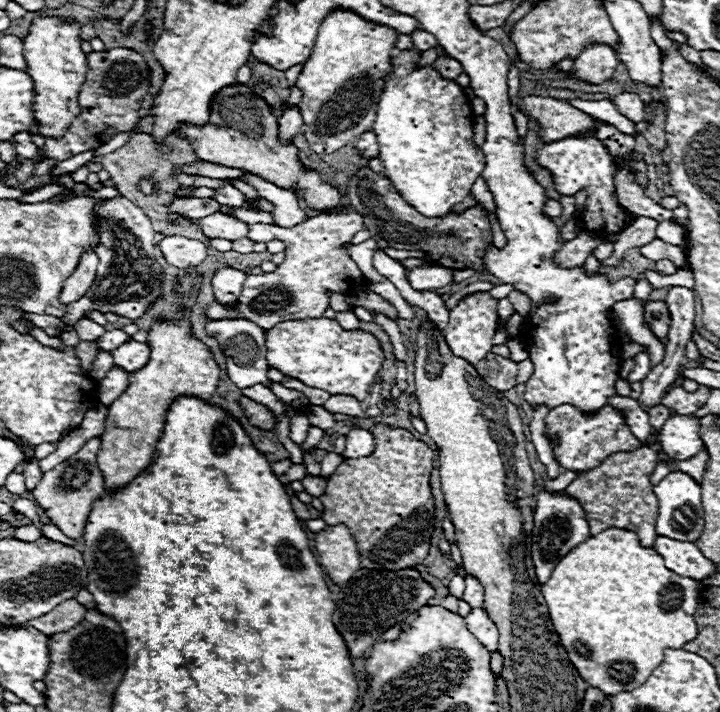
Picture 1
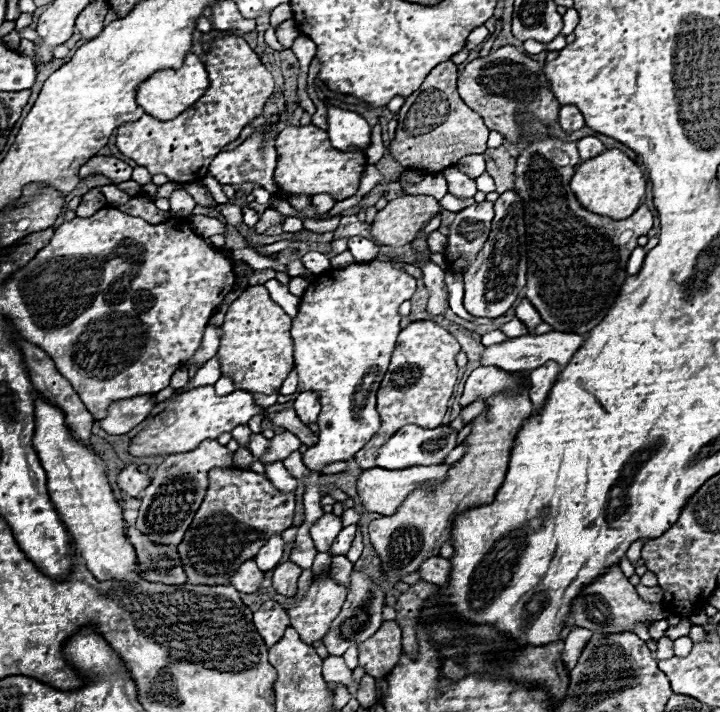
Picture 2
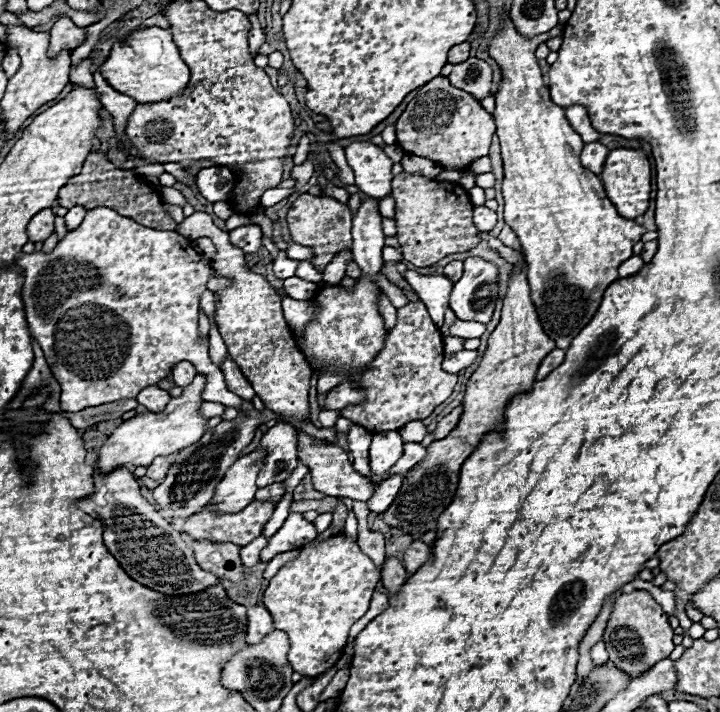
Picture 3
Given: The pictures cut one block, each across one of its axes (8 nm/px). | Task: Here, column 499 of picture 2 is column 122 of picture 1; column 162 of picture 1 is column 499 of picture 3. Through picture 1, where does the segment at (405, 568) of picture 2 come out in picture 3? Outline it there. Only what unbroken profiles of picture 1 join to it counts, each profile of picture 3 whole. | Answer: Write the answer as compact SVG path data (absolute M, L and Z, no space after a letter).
M526 260L522 262L522 268L514 266L514 270L510 272L508 290L504 296L502 318L488 340L488 348L486 348L478 368L466 382L466 394L462 400L464 412L460 416L460 422L446 438L436 440L426 448L428 454L424 456L424 460L420 464L416 464L404 476L404 482L402 482L402 488L400 488L396 500L384 512L386 524L390 524L394 528L402 528L402 530L414 534L414 538L420 538L428 530L436 530L438 516L446 510L446 506L454 498L454 492L458 488L460 468L462 468L464 460L476 450L480 438L486 432L496 430L504 424L502 414L504 414L506 402L512 396L528 392L532 388L540 360L544 360L544 356L548 356L548 352L552 352L556 348L556 344L552 344L552 340L540 328L536 306L530 300L530 286L528 286L526 272L528 272Z

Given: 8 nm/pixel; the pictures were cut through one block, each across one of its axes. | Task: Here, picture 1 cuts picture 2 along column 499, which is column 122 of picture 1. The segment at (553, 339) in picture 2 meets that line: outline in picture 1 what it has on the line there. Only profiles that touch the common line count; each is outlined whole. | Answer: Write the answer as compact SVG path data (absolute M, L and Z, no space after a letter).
M130 340L128 344L122 344L120 348L112 350L112 358L114 358L114 364L124 368L126 372L136 372L148 364L150 346L144 342Z

